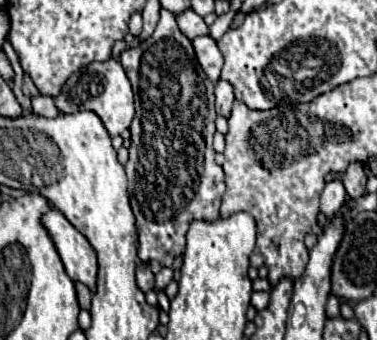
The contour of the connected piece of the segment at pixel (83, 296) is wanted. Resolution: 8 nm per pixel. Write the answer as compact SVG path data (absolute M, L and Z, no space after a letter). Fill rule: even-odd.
M76 283L76 293L78 293L78 303L80 303L80 307L88 311L90 305L92 305L92 293L90 293L88 287L84 287L82 283Z

